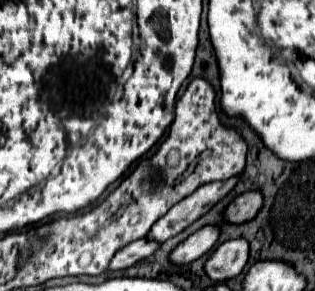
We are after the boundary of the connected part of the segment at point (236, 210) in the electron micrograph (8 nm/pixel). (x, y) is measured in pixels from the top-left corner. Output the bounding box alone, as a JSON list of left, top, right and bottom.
[224,191,262,223]

